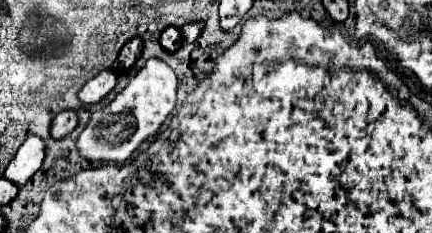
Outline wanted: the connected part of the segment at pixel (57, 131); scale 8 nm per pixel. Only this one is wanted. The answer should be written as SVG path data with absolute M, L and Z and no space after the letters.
M65 110L65 112L61 112L61 114L57 114L57 116L53 118L51 136L53 136L53 138L63 138L63 136L71 134L77 124L79 124L77 112L75 112L75 110Z

